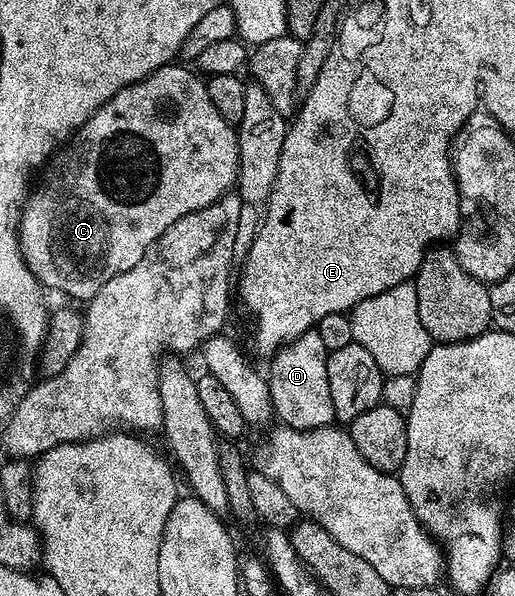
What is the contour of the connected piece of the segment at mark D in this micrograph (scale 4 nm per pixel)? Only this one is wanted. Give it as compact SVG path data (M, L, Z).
M314 330L304 332L283 348L276 349L266 379L272 410L281 425L301 430L327 428L336 420L334 402L330 402L330 382L326 382L328 354L322 338Z

